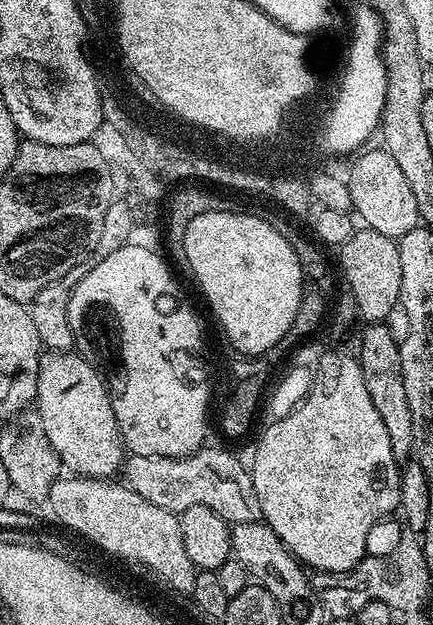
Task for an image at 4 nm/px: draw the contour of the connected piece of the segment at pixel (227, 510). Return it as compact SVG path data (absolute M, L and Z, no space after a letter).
M204 445L195 454L184 455L181 459L128 454L121 468L121 479L133 493L145 497L145 501L153 501L153 505L161 505L161 509L182 513L185 509L193 509L193 505L205 505L216 511L229 525L257 523L263 519L263 510L257 501L257 493L251 490L251 480L245 474L244 464L242 467L241 464L235 463L234 457L219 447Z

